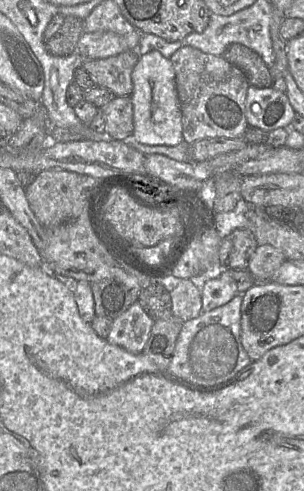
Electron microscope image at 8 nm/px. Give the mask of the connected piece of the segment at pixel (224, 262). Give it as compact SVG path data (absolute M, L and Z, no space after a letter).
M238 228L222 238L219 245L219 268L246 270L258 243L248 228Z

